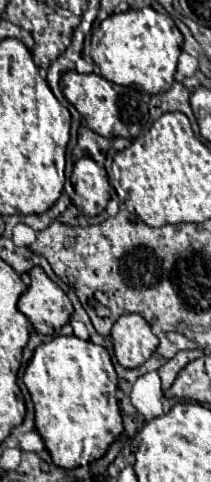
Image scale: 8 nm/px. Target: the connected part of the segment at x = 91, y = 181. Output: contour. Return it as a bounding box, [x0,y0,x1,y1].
[70,157,111,217]

